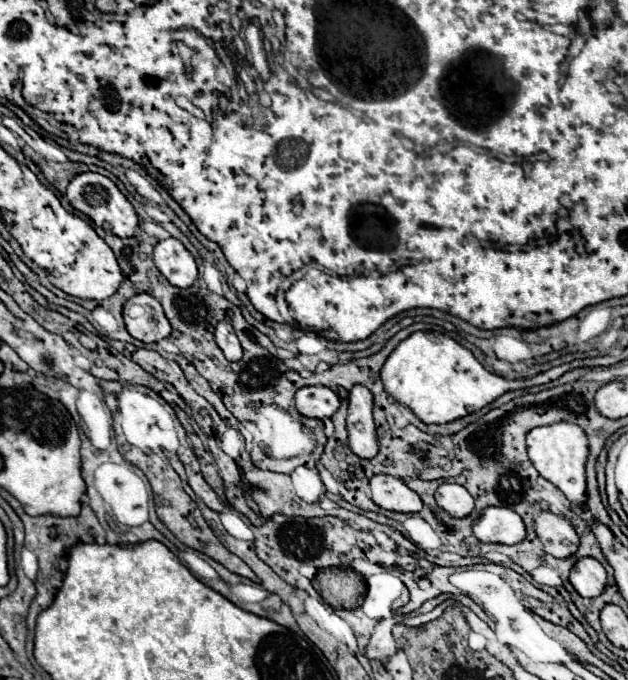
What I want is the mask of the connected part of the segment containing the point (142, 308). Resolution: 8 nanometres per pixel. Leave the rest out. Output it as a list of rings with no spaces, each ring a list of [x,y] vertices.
[[[146,292],[132,296],[124,304],[124,322],[128,334],[140,342],[160,342],[172,332],[162,304]]]

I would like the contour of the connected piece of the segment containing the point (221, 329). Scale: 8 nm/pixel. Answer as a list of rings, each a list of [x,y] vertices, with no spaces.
[[[220,322],[216,326],[214,336],[216,336],[216,344],[220,346],[220,350],[224,352],[224,356],[228,360],[234,362],[234,360],[242,358],[242,346],[240,346],[240,340],[238,340],[238,336],[236,336],[230,322]]]

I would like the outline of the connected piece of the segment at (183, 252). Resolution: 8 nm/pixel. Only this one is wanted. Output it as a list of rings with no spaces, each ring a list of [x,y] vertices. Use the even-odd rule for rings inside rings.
[[[176,238],[160,240],[154,246],[154,264],[162,272],[162,276],[178,288],[192,286],[198,276],[198,268],[192,254]]]

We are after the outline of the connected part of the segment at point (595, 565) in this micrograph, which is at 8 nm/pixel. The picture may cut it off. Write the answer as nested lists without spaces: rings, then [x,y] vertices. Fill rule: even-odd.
[[[580,558],[570,570],[570,584],[584,598],[600,596],[606,588],[606,570],[594,558]]]

